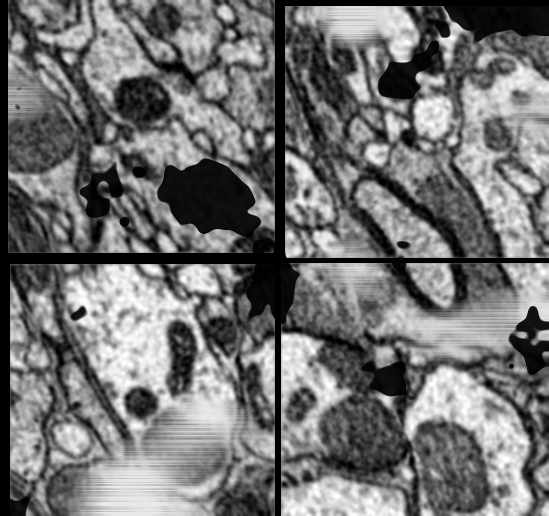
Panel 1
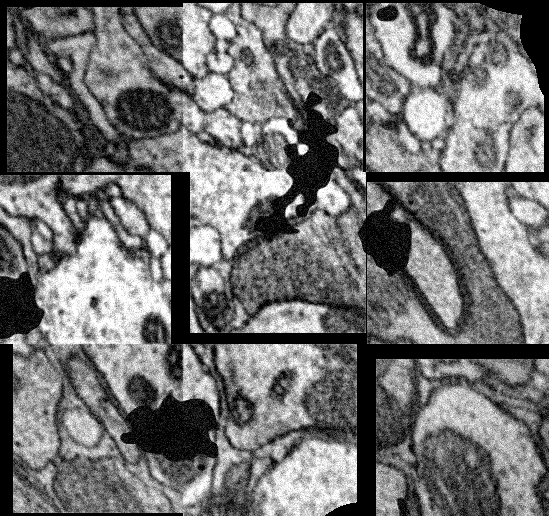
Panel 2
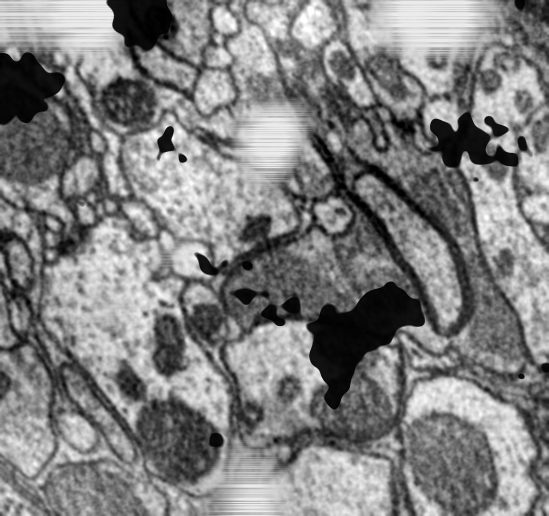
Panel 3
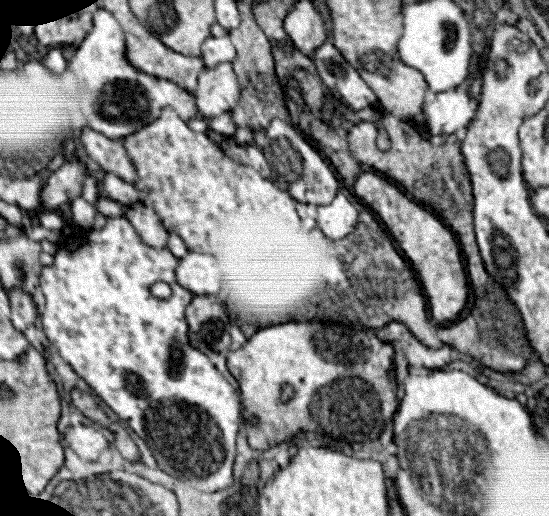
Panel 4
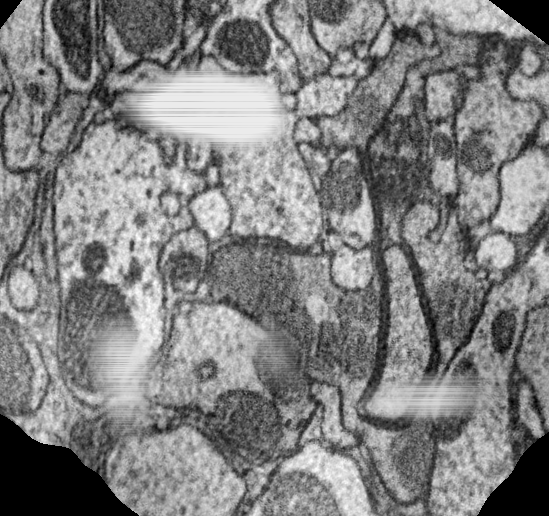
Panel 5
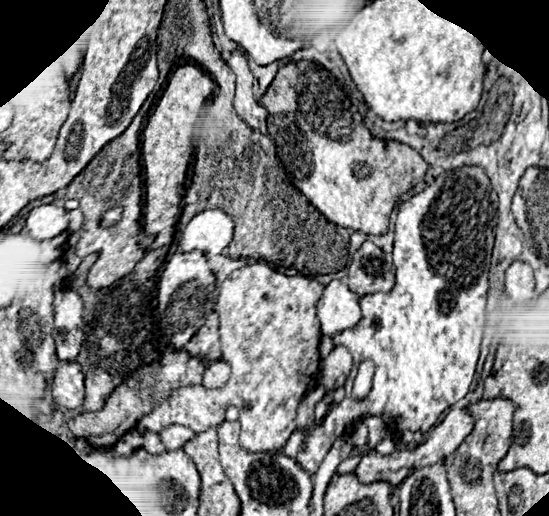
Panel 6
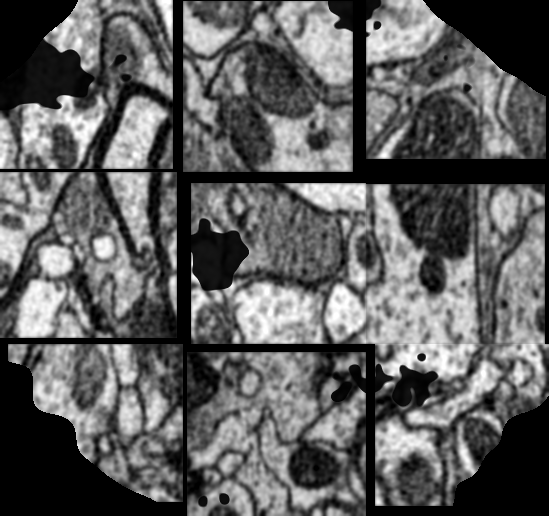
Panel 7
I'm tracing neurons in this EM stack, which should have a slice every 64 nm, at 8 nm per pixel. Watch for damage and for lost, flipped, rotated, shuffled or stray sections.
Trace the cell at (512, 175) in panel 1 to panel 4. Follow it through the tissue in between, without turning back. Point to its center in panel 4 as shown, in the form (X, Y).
(548, 204)

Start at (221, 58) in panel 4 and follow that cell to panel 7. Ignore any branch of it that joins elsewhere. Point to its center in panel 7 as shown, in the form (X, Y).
(227, 465)

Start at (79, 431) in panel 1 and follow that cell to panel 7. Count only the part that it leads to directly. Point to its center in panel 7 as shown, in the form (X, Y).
(503, 205)

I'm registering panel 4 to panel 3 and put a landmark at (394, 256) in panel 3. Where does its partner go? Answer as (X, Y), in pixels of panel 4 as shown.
(391, 251)

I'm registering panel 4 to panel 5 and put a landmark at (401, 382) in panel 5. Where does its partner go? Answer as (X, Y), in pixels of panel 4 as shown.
(448, 274)

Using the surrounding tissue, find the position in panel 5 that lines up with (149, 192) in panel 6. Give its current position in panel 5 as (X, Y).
(421, 299)

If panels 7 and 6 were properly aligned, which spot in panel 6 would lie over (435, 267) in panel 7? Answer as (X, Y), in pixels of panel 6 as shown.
(444, 300)

